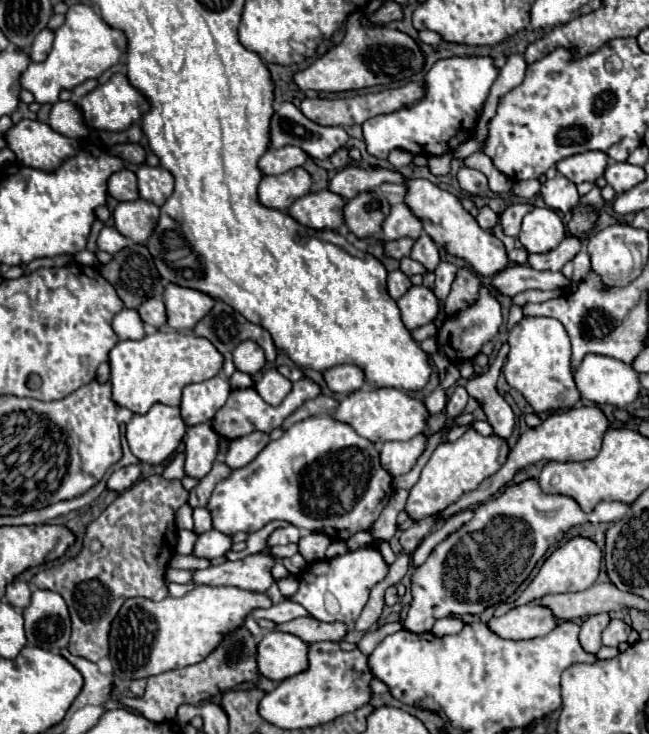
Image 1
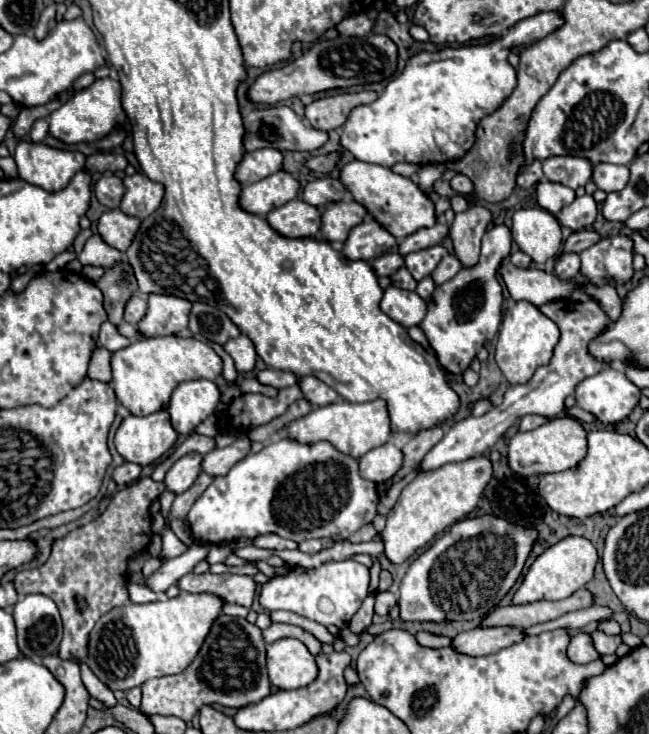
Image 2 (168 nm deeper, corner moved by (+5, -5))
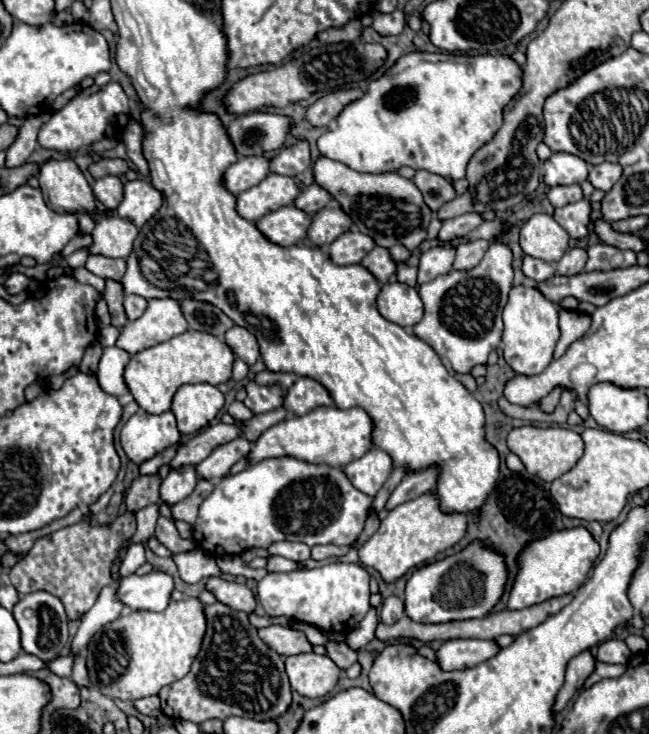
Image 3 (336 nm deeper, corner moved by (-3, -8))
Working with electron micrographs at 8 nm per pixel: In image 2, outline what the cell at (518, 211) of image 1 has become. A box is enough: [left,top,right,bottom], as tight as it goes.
[418,224,512,374]

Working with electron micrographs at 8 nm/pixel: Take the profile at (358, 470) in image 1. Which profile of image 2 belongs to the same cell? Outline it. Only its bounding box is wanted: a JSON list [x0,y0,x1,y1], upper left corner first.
[186,438,376,544]

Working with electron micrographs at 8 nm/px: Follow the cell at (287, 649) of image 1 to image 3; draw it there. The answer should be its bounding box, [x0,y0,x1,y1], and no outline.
[286,653,340,697]

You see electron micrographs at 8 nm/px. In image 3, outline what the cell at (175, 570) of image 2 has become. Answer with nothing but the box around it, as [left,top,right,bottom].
[118,571,174,611]

